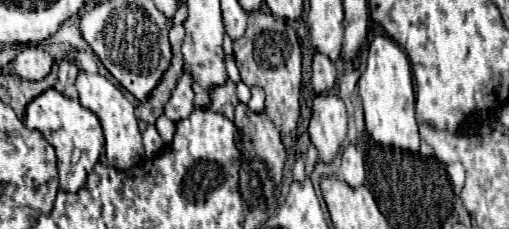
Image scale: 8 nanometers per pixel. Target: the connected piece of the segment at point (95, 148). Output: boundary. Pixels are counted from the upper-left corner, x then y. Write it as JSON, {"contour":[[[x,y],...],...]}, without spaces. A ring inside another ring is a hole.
{"contour":[[[47,89],[39,97],[35,97],[27,105],[25,125],[29,129],[37,129],[45,135],[45,139],[57,151],[57,167],[59,167],[59,183],[63,191],[79,191],[85,185],[87,173],[95,167],[103,153],[105,137],[101,131],[101,123],[95,113],[81,107],[79,101],[61,95],[55,89]]]}

